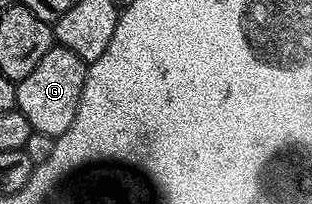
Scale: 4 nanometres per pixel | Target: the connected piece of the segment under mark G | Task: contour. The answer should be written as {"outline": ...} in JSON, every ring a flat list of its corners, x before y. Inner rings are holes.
{"outline":[[59,43,53,44,52,49,38,59,38,67,18,82,16,94,17,106,30,119,35,132,59,135,69,129,70,123,75,122,74,115,80,112,85,76,86,63,83,59]]}

